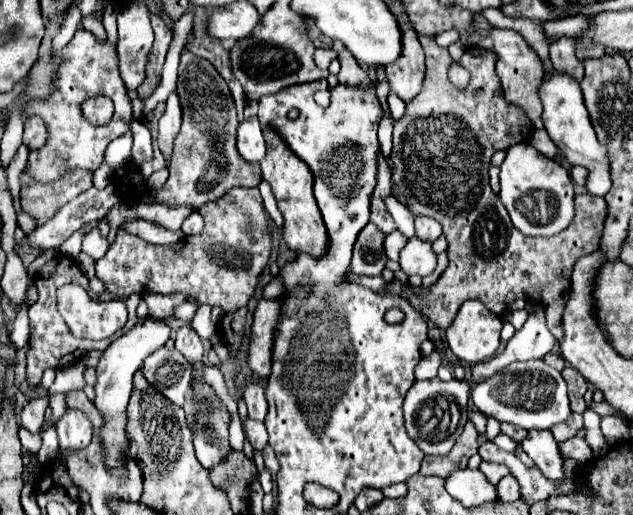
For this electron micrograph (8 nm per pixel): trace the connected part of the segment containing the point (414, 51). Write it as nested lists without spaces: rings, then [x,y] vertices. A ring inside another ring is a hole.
[[[399,2],[391,4],[391,12],[397,16],[399,26],[403,30],[403,56],[385,68],[389,88],[409,104],[421,90],[425,82],[425,54],[417,40],[417,34],[411,30],[407,16]]]

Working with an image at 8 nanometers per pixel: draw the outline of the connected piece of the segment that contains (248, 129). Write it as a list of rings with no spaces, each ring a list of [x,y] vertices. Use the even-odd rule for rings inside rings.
[[[257,118],[243,120],[237,128],[237,150],[247,162],[261,162],[265,156],[263,130]]]

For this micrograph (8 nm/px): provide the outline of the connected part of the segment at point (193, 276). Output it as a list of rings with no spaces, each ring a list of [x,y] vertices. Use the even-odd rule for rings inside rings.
[[[233,188],[219,202],[203,204],[199,212],[203,212],[205,220],[203,232],[185,236],[171,246],[155,246],[119,230],[107,254],[95,262],[97,276],[107,284],[107,290],[119,298],[147,292],[183,292],[187,300],[221,306],[225,312],[247,306],[271,252],[267,214],[259,190]]]

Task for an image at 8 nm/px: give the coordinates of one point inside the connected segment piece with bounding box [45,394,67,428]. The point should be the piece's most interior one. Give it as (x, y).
(58, 404)

